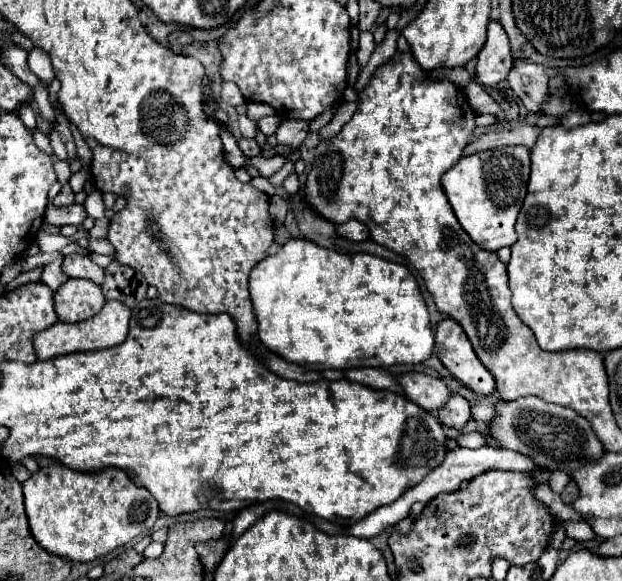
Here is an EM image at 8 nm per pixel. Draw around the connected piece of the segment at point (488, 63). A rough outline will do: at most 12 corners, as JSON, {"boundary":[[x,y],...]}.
{"boundary":[[499,20],[487,26],[477,76],[483,86],[503,82],[513,66]]}

